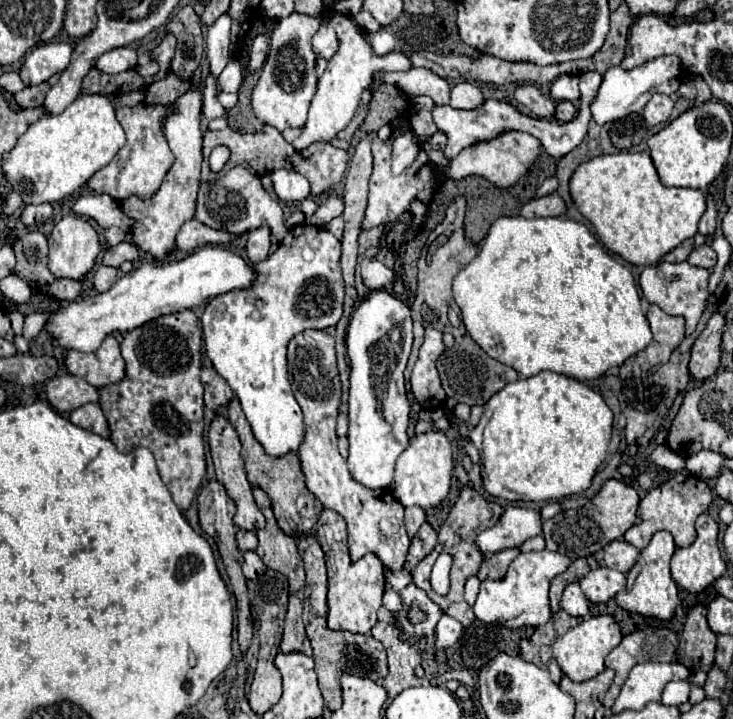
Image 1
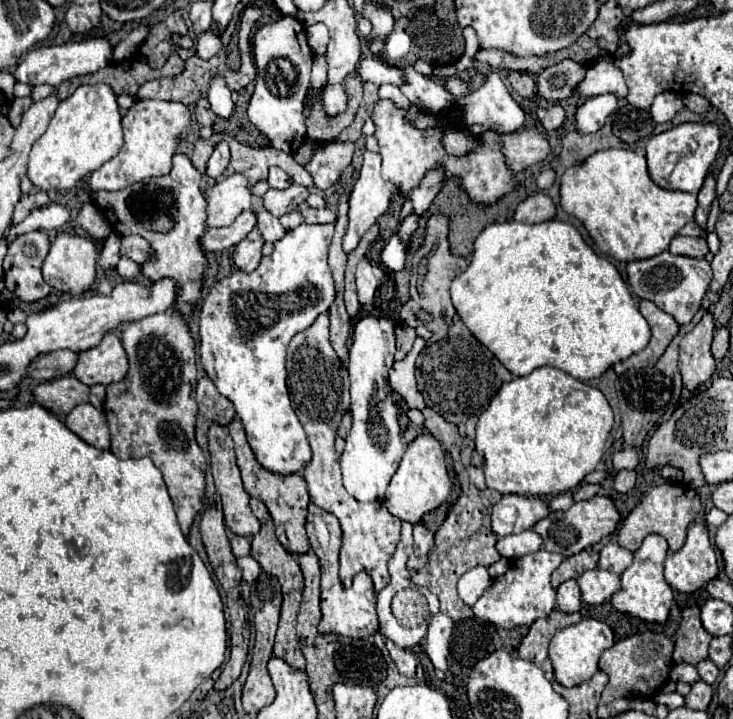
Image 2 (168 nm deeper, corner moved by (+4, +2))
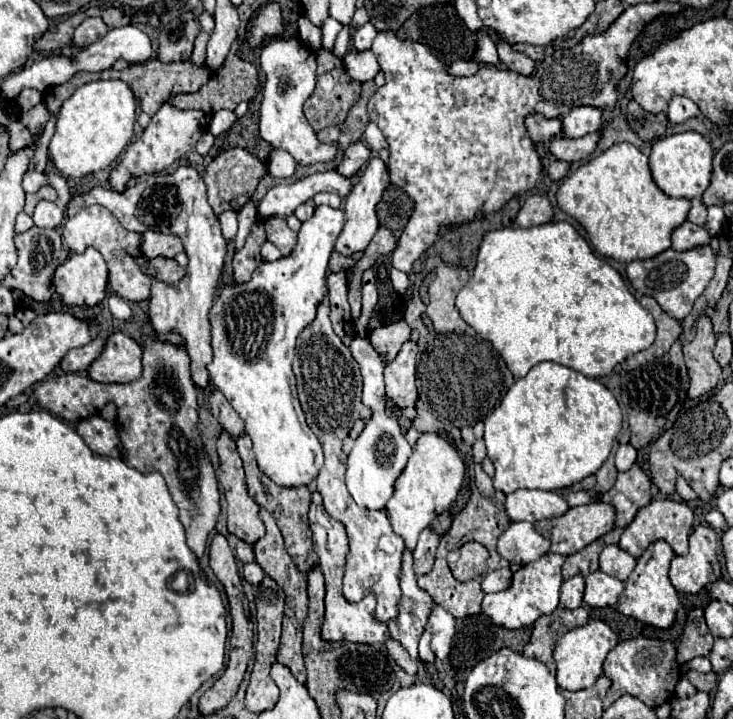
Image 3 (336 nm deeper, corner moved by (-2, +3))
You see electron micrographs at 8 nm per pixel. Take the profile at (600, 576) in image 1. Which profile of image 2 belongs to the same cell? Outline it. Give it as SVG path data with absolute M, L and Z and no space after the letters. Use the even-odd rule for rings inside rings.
M594 568L594 570L584 572L578 578L578 586L582 592L582 602L602 604L602 602L610 600L610 596L614 592L620 590L620 576L610 572L610 570Z

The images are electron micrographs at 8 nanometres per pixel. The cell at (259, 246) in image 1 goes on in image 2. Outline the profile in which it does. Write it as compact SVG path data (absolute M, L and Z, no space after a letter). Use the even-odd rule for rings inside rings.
M254 228L234 250L234 264L244 270L244 272L252 272L258 264L260 264L260 258L262 258L262 246L264 246L264 240L262 240L262 234L258 228Z

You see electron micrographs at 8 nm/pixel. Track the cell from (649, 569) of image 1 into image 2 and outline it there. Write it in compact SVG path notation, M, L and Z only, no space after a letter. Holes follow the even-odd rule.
M650 534L642 542L642 546L634 552L634 562L622 574L622 588L612 596L612 606L618 612L642 618L646 622L666 622L670 606L674 602L672 588L664 580L664 560L668 556L668 544L662 536Z

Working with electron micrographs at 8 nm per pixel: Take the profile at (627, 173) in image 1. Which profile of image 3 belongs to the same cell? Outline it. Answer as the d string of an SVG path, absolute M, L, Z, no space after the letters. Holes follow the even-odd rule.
M618 143L578 167L564 179L556 199L558 207L586 229L600 255L622 263L666 251L672 231L686 221L690 211L688 199L672 199L658 189L648 169L648 157L632 143Z

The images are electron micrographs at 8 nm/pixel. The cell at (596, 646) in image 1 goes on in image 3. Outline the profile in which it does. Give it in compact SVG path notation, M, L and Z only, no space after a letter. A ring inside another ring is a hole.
M588 621L582 627L570 629L568 633L560 635L554 649L556 661L556 681L566 691L580 691L594 685L594 681L602 675L602 663L608 651L618 643L616 633L604 621Z

